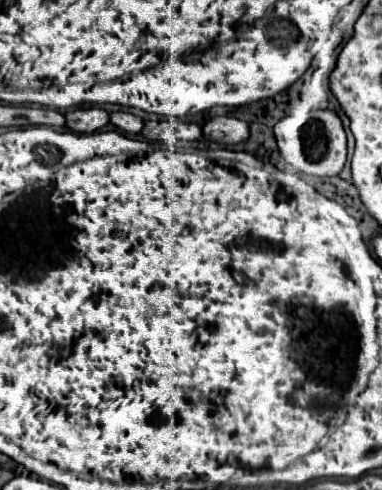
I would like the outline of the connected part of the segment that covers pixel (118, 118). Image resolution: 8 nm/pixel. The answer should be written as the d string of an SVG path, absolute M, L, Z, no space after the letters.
M118 111L118 113L110 113L110 121L126 131L126 133L132 133L132 135L138 135L144 127L144 121L138 117L138 115L132 115L132 113L124 113L124 111Z

